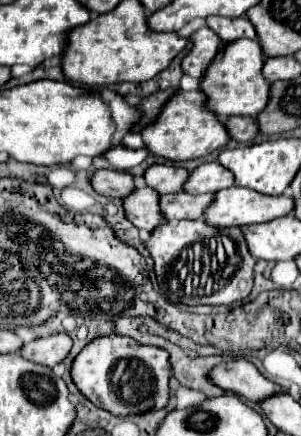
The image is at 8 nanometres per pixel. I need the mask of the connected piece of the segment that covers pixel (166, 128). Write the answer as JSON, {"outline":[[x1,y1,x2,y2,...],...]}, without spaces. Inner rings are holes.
{"outline":[[180,90,178,94,174,94,170,102,162,108,160,118,152,126,142,130,142,138,152,154,176,162,206,156,214,150,224,148,230,140,224,122,212,110,206,108,206,96,200,90,198,92]]}

